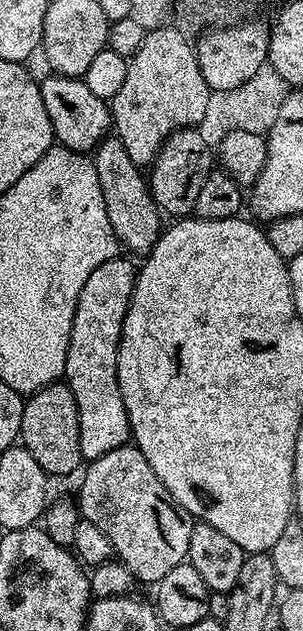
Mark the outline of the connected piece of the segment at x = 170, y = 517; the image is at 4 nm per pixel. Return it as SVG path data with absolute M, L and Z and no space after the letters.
M125 445L118 449L110 449L102 457L91 460L83 468L84 480L80 483L80 499L78 498L78 510L83 519L93 522L109 539L115 558L124 564L130 573L141 584L155 585L174 569L174 565L185 562L190 549L190 533L194 522L186 509L174 501L174 497L158 481L154 469L150 469L150 461L140 452L135 445Z

